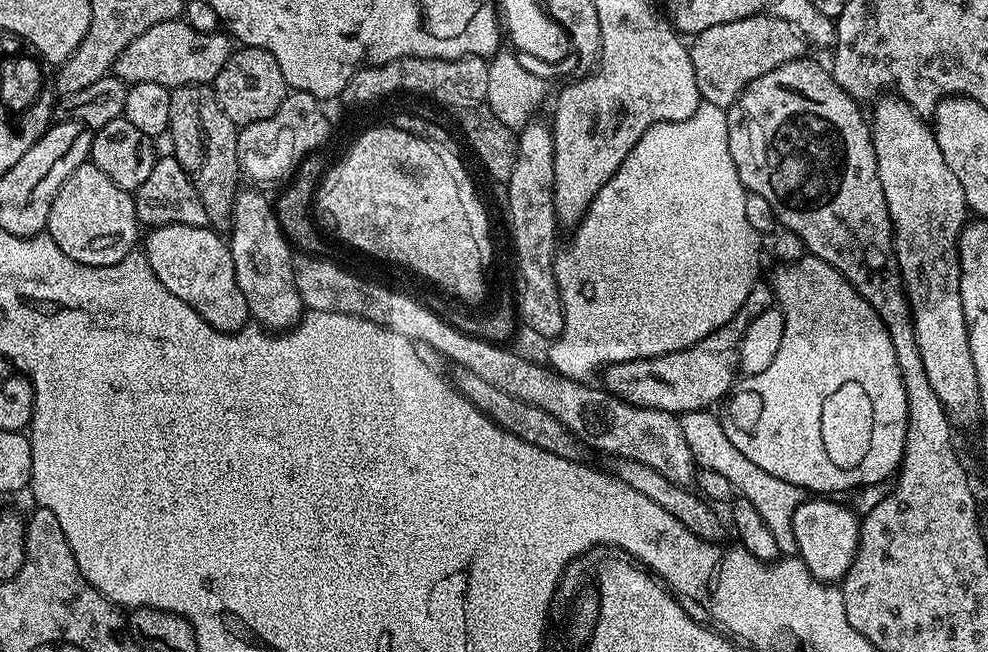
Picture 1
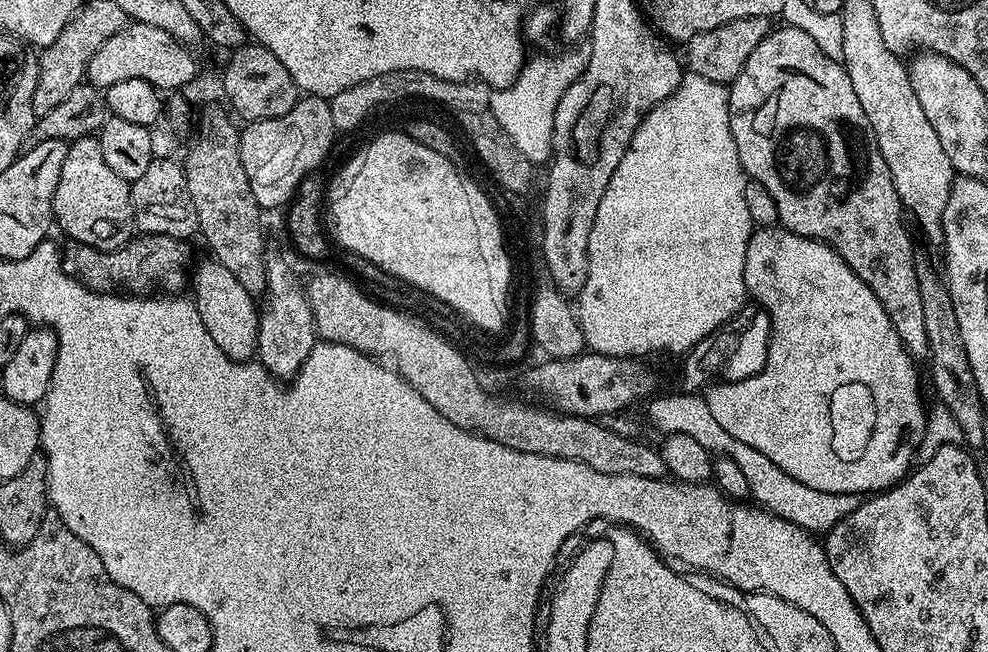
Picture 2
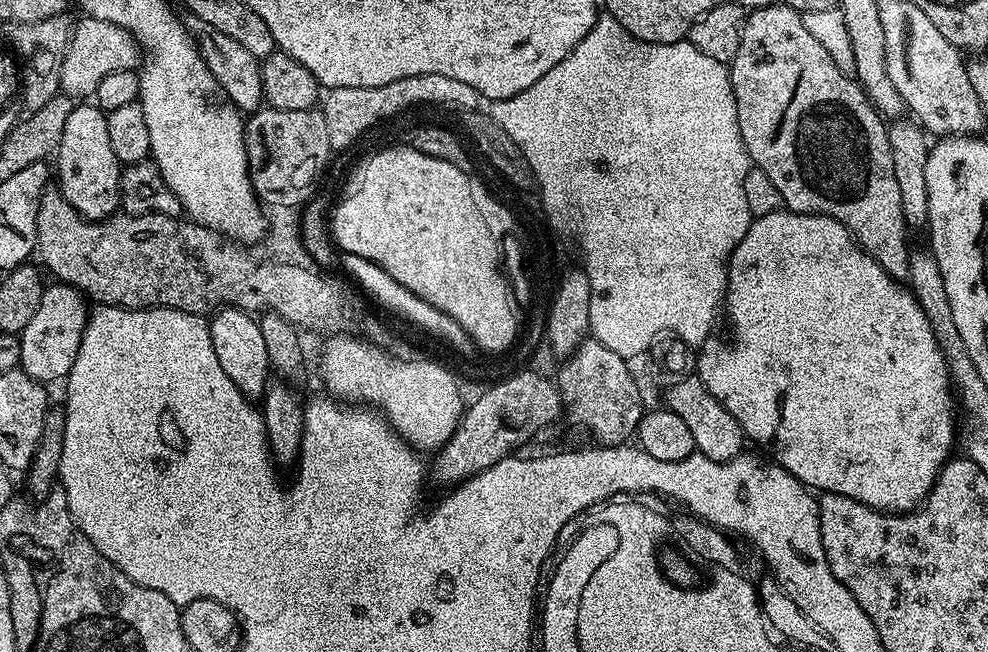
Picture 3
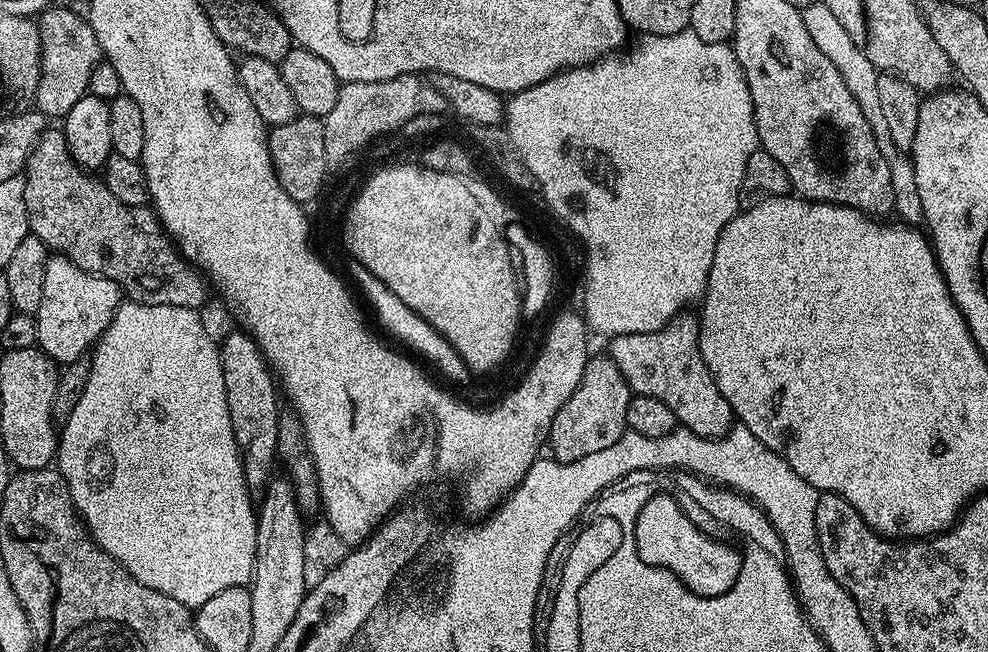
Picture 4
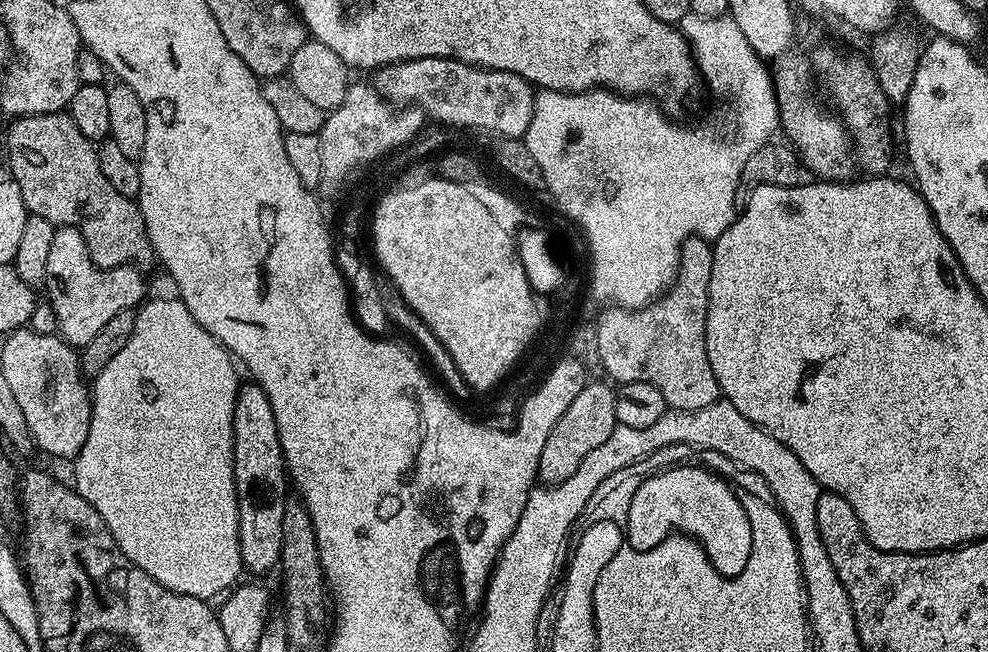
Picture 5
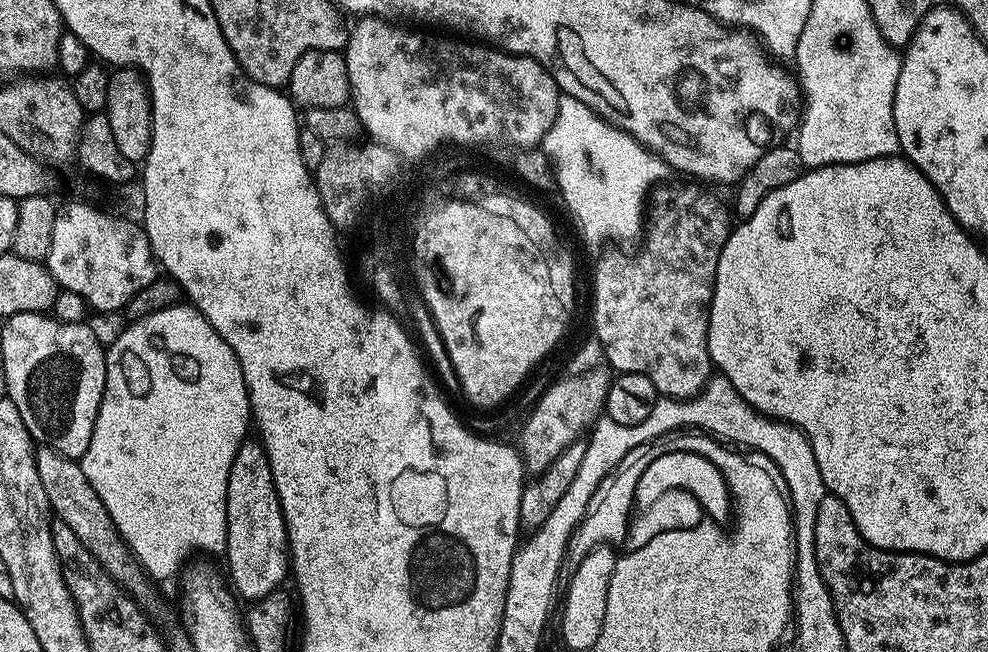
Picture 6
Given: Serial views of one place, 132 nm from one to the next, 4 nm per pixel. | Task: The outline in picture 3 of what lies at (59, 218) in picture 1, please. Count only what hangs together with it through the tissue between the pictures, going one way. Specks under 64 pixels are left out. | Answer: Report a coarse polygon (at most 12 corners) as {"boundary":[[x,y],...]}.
{"boundary":[[77,103],[54,153],[66,202],[85,220],[120,208],[122,165],[105,112]]}

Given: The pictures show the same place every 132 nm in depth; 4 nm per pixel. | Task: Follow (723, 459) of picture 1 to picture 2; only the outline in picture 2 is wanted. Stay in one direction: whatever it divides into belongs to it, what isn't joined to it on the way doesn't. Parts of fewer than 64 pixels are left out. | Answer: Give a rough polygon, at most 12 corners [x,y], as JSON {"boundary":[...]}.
{"boundary":[[690,390],[648,402],[660,434],[732,458],[753,501],[816,534],[853,512],[853,494],[811,489],[731,438]]}

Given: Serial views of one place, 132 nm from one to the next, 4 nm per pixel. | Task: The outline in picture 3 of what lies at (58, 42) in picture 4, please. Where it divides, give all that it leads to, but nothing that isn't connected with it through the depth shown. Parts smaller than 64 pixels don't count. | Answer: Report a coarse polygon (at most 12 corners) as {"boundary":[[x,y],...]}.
{"boundary":[[81,15],[60,71],[60,92],[95,97],[141,49],[125,28]]}

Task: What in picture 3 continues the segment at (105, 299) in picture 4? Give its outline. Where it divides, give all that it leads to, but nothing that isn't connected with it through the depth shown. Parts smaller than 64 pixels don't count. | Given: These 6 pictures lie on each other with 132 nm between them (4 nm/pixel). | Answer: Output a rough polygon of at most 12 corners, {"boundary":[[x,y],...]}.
{"boundary":[[73,284],[45,287],[18,336],[19,367],[63,381],[78,358],[90,307]]}

